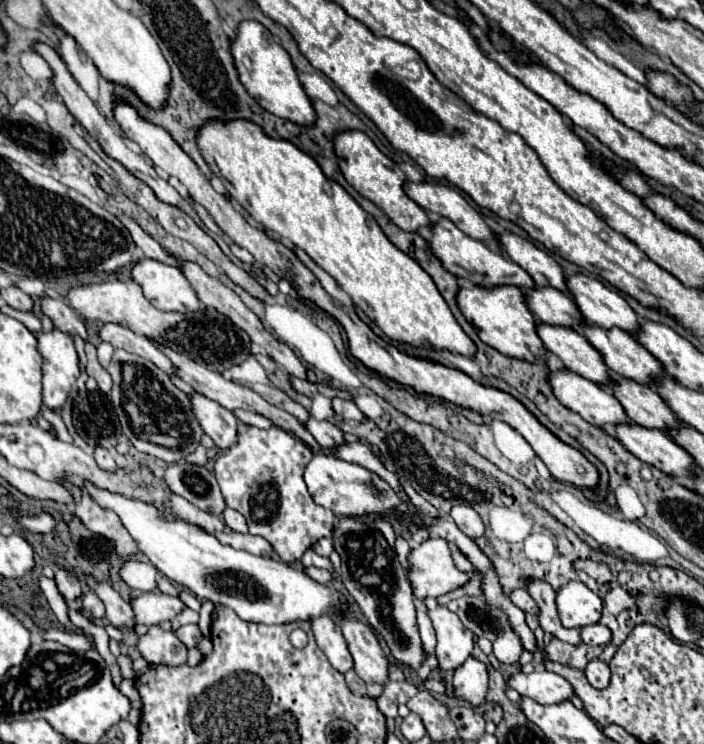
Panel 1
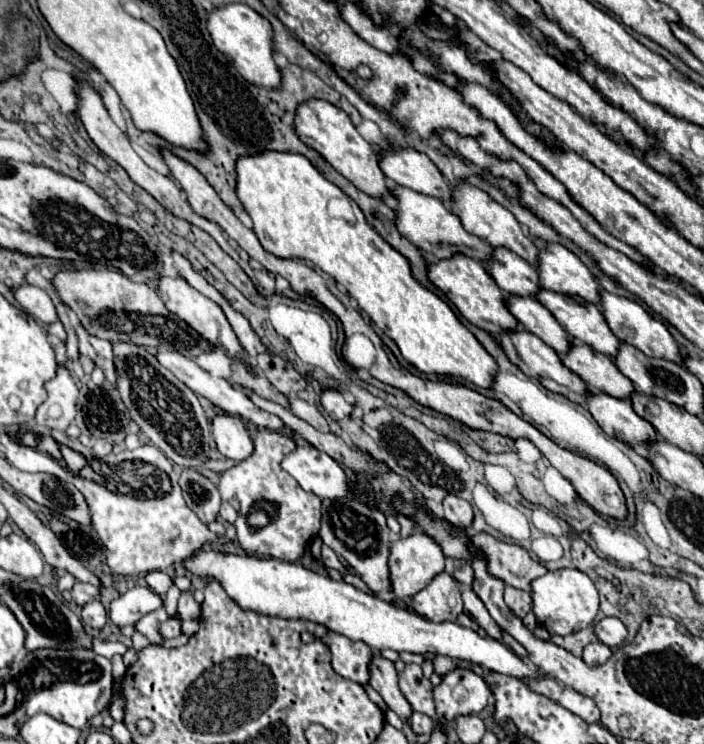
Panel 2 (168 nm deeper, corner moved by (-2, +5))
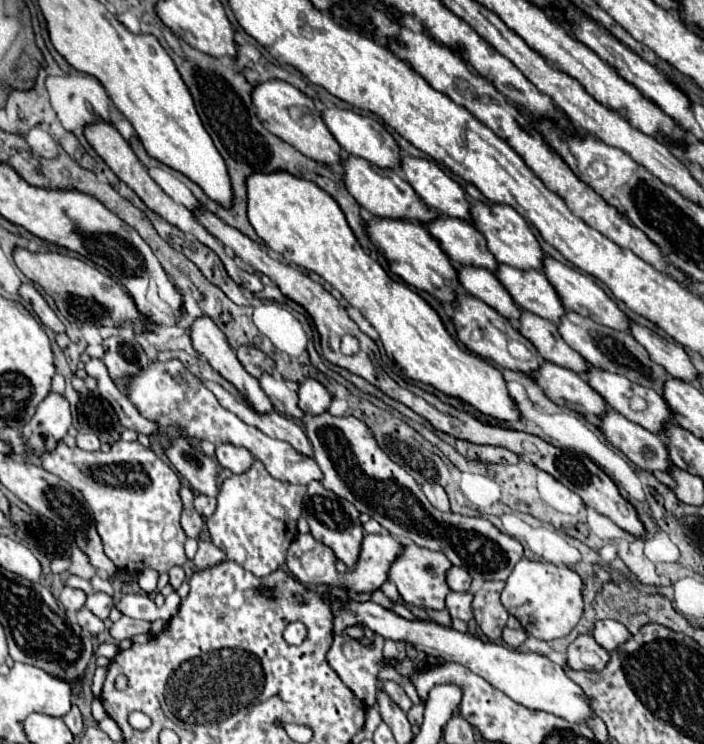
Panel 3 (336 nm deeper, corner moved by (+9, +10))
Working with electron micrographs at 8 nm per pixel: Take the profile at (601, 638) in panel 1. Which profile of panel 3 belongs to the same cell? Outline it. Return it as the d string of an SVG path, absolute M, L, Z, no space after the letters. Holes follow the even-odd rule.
M603 619L603 621L595 623L593 637L597 639L599 645L603 645L611 653L613 649L617 649L625 641L629 641L631 633L629 633L629 629L623 623L613 621L613 619Z

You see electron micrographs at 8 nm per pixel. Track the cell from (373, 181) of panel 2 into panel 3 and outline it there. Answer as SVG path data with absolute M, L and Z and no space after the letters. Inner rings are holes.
M279 79L263 81L253 87L251 101L253 101L255 113L257 113L259 121L263 123L263 127L267 131L271 131L273 135L277 135L281 141L293 145L297 151L301 151L303 155L307 155L319 163L339 163L341 161L339 143L325 127L315 103L309 97L305 97L299 89L295 89L289 83L279 81Z

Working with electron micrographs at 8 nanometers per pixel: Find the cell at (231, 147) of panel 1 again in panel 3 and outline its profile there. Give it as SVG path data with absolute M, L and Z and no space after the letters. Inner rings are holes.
M253 173L247 179L247 195L249 221L265 245L291 263L323 277L349 305L359 309L375 327L387 355L401 367L405 377L427 383L491 419L511 423L521 419L501 371L483 357L461 349L447 333L439 315L407 285L393 281L383 267L361 249L333 197L315 183L293 177L291 173Z

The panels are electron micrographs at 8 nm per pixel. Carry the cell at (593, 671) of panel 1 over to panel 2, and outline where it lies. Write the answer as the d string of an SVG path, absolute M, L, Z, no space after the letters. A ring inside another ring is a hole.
M592 642L584 648L584 654L582 654L582 660L588 664L588 666L598 666L598 664L604 664L608 658L612 656L610 648L602 642Z

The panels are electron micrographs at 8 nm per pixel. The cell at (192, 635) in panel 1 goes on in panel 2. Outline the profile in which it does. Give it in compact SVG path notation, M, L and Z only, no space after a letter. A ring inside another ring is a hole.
M168 618L164 624L160 624L160 634L164 638L176 638L182 634L182 624L178 618Z

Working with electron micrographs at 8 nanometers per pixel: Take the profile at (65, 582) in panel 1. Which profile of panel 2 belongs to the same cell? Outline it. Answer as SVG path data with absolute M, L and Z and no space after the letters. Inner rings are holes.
M76 582L76 586L70 592L72 592L72 600L78 606L84 606L86 602L98 598L98 590L92 584L84 584L84 582Z

